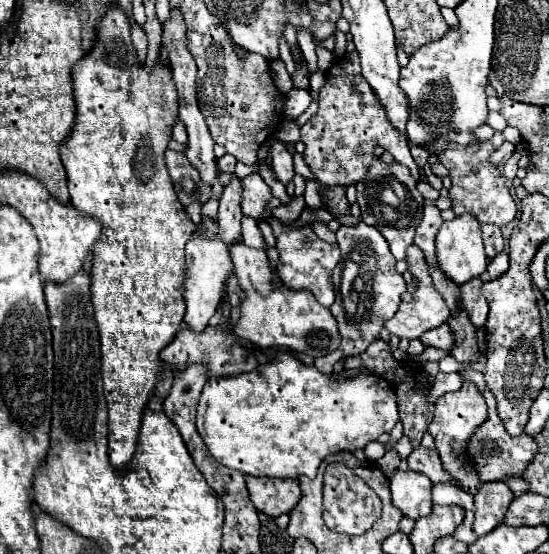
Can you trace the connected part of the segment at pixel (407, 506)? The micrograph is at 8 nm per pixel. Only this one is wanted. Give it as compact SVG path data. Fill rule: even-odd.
M396 471L390 477L392 503L410 519L420 519L432 511L432 481L424 473Z

